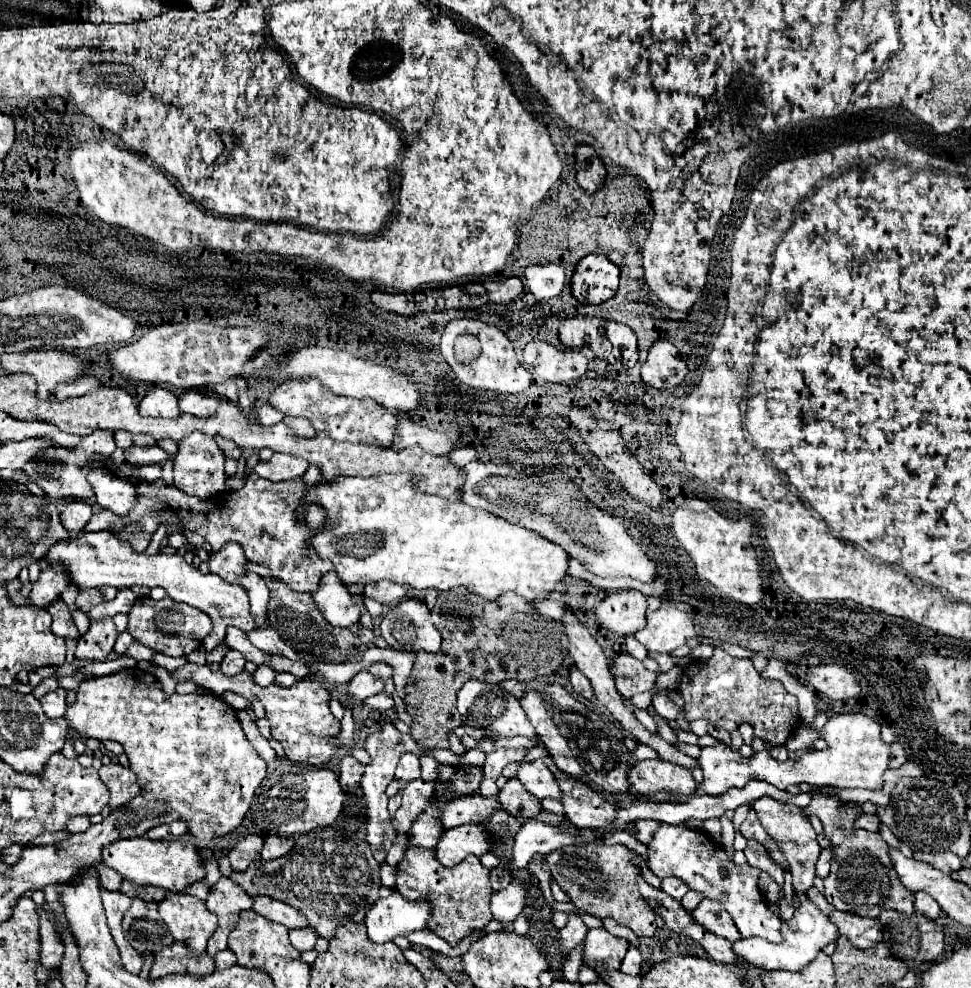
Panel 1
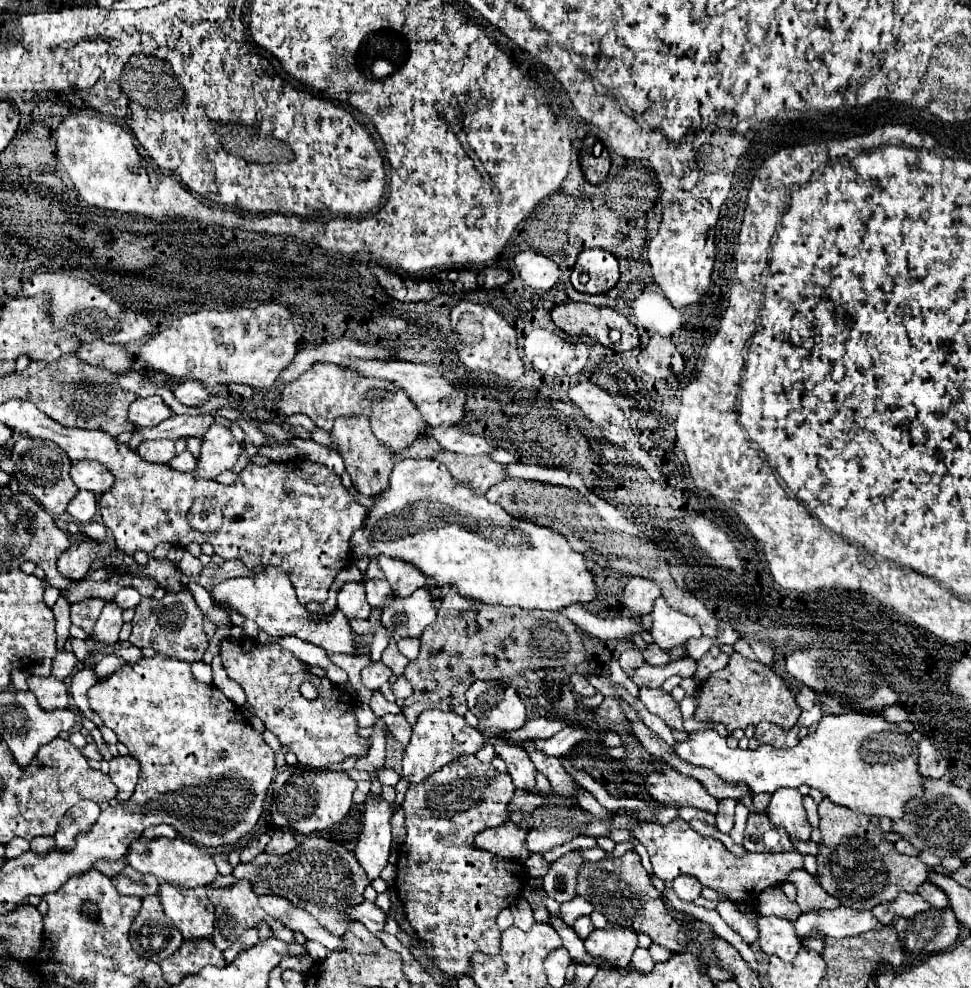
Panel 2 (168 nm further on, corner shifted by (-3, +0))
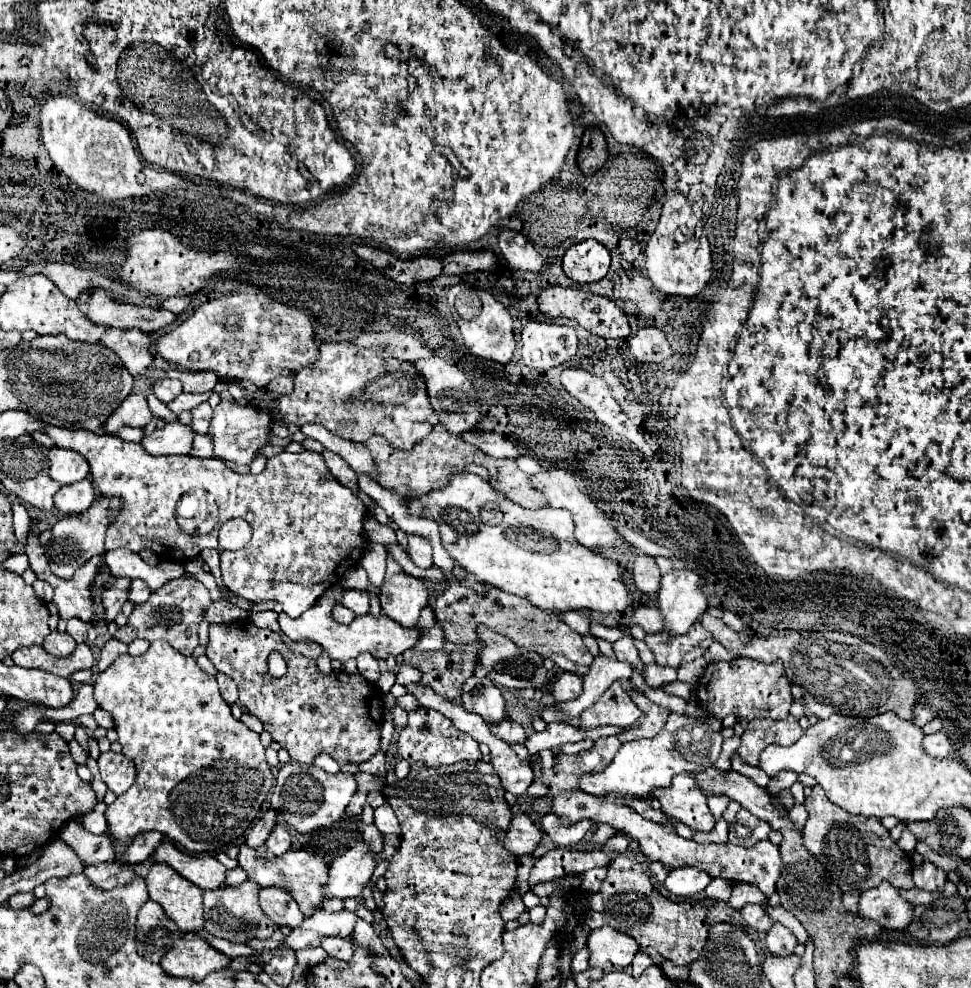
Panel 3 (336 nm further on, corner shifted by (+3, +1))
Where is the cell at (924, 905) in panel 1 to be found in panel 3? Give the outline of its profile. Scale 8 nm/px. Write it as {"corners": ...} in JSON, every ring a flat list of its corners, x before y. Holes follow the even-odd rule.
{"corners":[[924,860,920,866,914,868,914,882,920,890,928,890,928,892,936,892,942,890,944,882,946,882,946,872,940,870,938,866,934,866,932,862]]}

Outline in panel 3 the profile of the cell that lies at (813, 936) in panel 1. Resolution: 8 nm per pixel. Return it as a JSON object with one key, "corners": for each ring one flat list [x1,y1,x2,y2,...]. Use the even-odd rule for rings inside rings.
{"corners":[[882,882,862,892,858,916,874,920,888,930,902,930,912,922,914,904,906,902,890,882]]}

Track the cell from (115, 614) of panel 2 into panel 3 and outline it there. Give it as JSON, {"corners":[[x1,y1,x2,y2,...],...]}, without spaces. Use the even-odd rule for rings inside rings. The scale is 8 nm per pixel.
{"corners":[[118,576,118,578,114,578,114,582,110,584,110,588,104,590,102,602,104,602,104,612,106,612,106,624,116,618,116,614,122,610,124,602,128,600,130,582,132,582,132,578,122,578,122,576]]}

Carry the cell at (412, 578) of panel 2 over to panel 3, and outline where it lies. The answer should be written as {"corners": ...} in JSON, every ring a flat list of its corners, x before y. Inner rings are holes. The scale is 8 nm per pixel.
{"corners":[[410,534,408,536,408,546,410,546,410,558,416,566,420,566,420,568,430,568,432,566,432,546,424,536]]}

